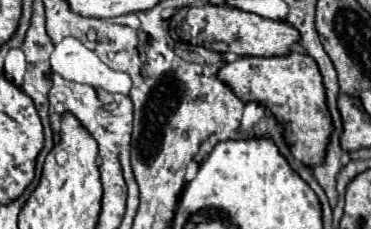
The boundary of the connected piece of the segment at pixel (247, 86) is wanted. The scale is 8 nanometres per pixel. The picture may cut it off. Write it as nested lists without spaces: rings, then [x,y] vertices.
[[[290,51],[282,57],[242,57],[224,63],[218,69],[218,79],[226,83],[242,103],[252,101],[266,107],[274,119],[284,125],[286,145],[298,161],[308,167],[322,163],[332,121],[326,109],[322,75],[312,57],[298,51]]]

